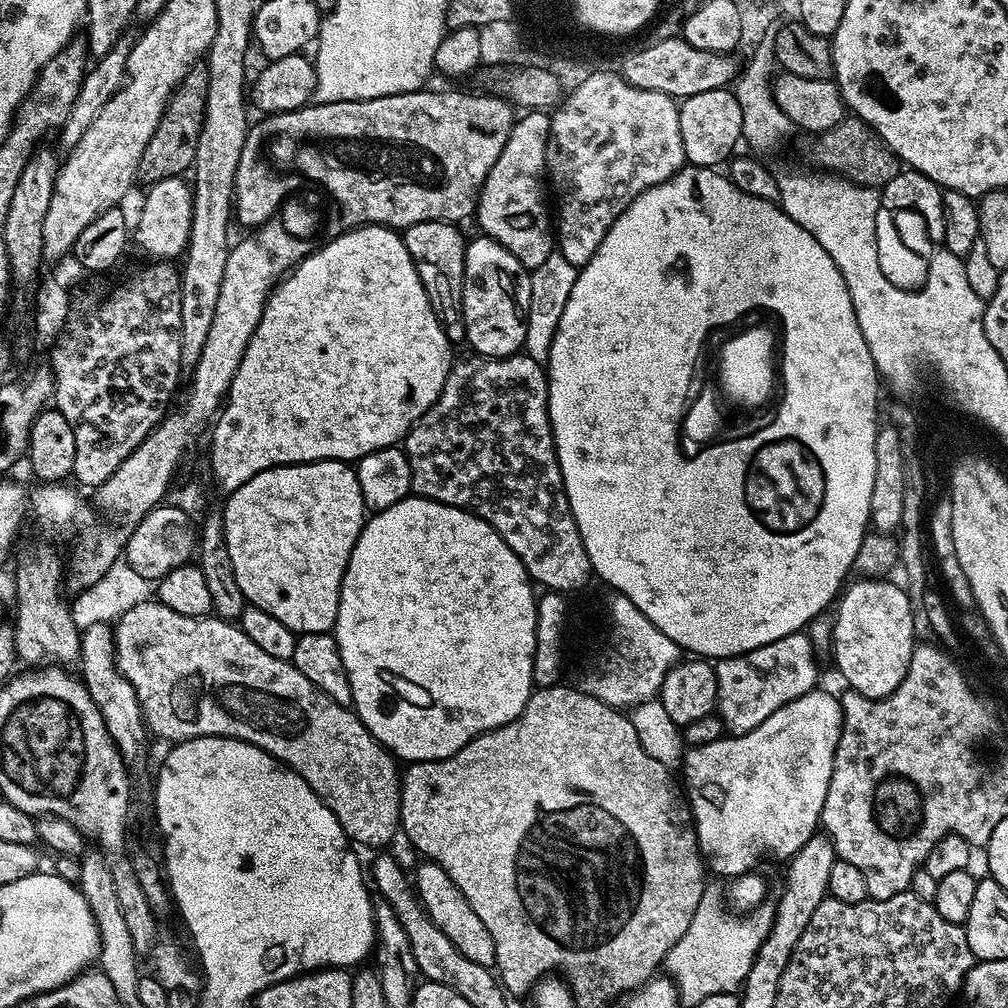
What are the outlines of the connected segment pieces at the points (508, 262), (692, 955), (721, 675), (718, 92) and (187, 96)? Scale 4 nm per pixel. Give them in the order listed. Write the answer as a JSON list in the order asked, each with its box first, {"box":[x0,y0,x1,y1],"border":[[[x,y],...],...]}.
[{"box":[464,235,530,358],"border":[[[477,235],[477,240],[469,239],[464,249],[464,325],[466,326],[466,344],[472,347],[477,357],[480,358],[503,358],[515,356],[525,347],[526,326],[528,325],[528,311],[530,310],[530,272],[522,266],[518,258],[510,250],[506,250],[504,244],[494,242],[488,236]]]},{"box":[666,890,774,1006],"border":[[[712,890],[705,891],[704,897],[698,902],[698,910],[694,910],[694,918],[690,922],[686,934],[682,934],[682,938],[678,938],[678,942],[667,954],[666,969],[668,968],[669,972],[667,972],[667,975],[676,986],[681,1005],[694,1006],[698,1001],[710,994],[736,992],[743,985],[750,966],[756,961],[756,952],[759,951],[769,929],[772,928],[774,912],[771,907],[757,906],[744,914],[748,916],[740,914],[728,916],[729,909],[726,907],[722,896],[721,900],[718,893],[712,892]]]},{"box":[715,631,820,733],"border":[[[807,631],[791,632],[786,638],[778,638],[766,646],[758,646],[742,656],[725,656],[715,661],[716,707],[720,720],[729,733],[749,732],[774,710],[782,710],[790,702],[802,698],[802,694],[817,687],[820,668],[816,665],[818,653]]]},{"box":[679,87,742,168],"border":[[[727,87],[706,90],[702,94],[685,96],[679,101],[680,129],[684,159],[697,168],[716,168],[727,161],[737,151],[736,143],[741,143],[742,106],[735,91]]]},{"box":[138,66,207,185],"border":[[[193,66],[189,68],[180,85],[168,97],[168,105],[164,108],[162,118],[158,122],[158,130],[154,130],[150,142],[146,142],[146,150],[142,150],[138,176],[141,181],[145,180],[145,185],[157,184],[159,180],[165,180],[171,176],[183,177],[184,171],[187,168],[189,171],[195,165],[198,138],[202,134],[204,115],[206,114],[207,97],[207,67]]]}]

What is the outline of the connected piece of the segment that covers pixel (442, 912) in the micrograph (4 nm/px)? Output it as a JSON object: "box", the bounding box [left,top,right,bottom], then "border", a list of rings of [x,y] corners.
{"box":[414,862,496,969],"border":[[[420,862],[416,868],[416,876],[414,872],[414,892],[423,907],[424,915],[429,916],[434,926],[442,930],[442,934],[446,934],[446,938],[450,938],[450,942],[454,942],[454,946],[462,950],[466,958],[470,958],[470,962],[478,962],[478,966],[495,969],[496,951],[494,938],[490,938],[490,930],[486,930],[482,918],[478,918],[470,902],[466,902],[466,894],[462,894],[462,890],[454,886],[450,874],[446,874],[442,866],[431,862]]]}

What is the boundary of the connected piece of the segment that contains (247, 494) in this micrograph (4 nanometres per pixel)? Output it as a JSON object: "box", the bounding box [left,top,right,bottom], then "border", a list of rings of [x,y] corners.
{"box":[222,460,366,634],"border":[[[315,460],[309,464],[280,464],[276,468],[267,468],[250,482],[238,486],[233,492],[227,493],[228,500],[222,507],[224,517],[224,537],[230,550],[230,562],[234,562],[234,578],[238,578],[238,586],[242,586],[245,601],[251,607],[266,610],[266,614],[274,614],[278,622],[286,622],[290,630],[297,634],[301,632],[332,632],[338,618],[338,602],[342,590],[342,578],[346,574],[346,566],[350,562],[350,554],[354,550],[354,542],[358,542],[358,534],[364,528],[366,509],[362,498],[362,486],[358,486],[355,467],[343,460]]]}

